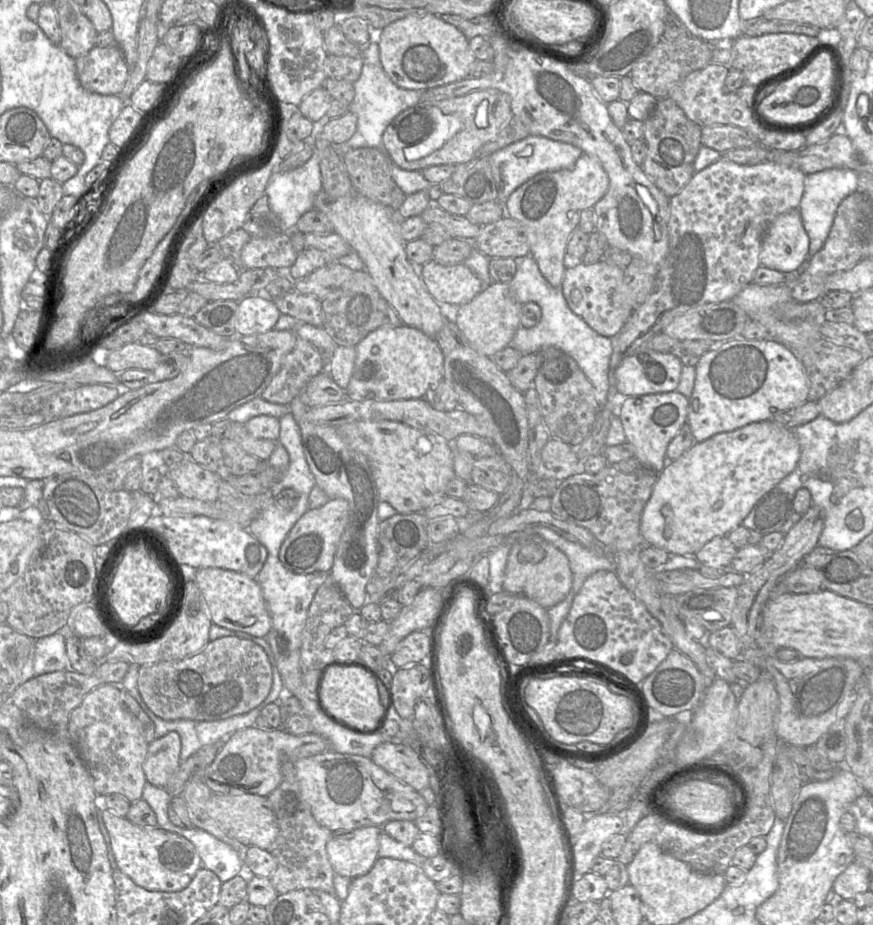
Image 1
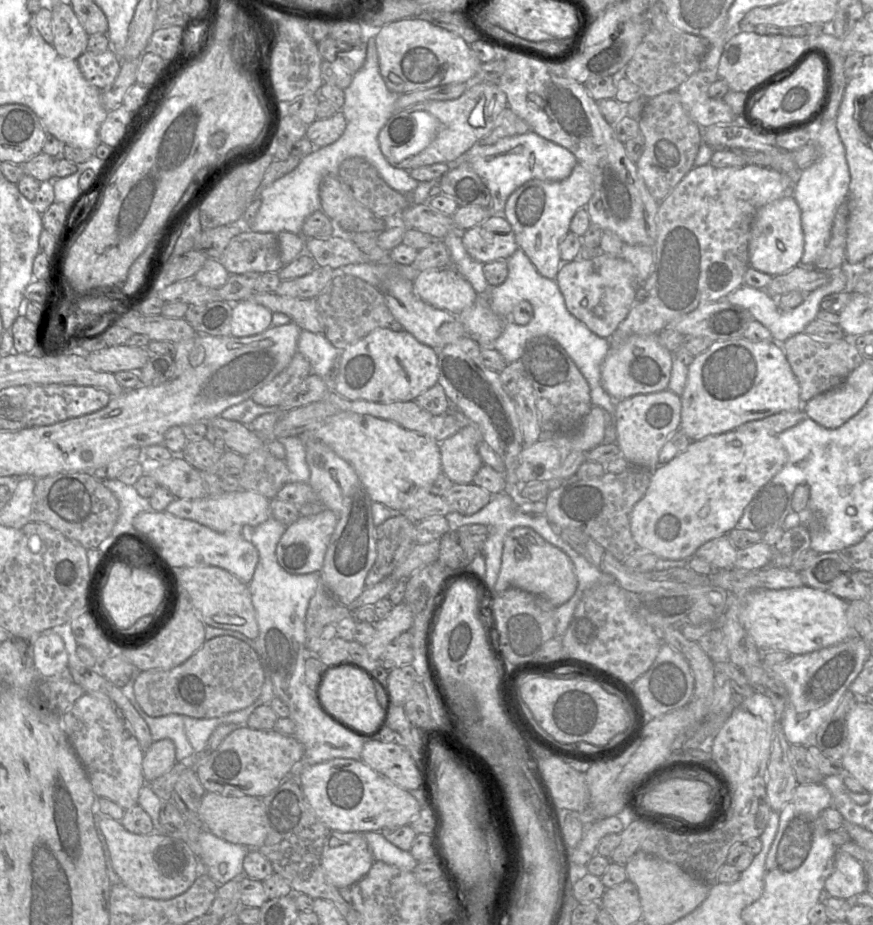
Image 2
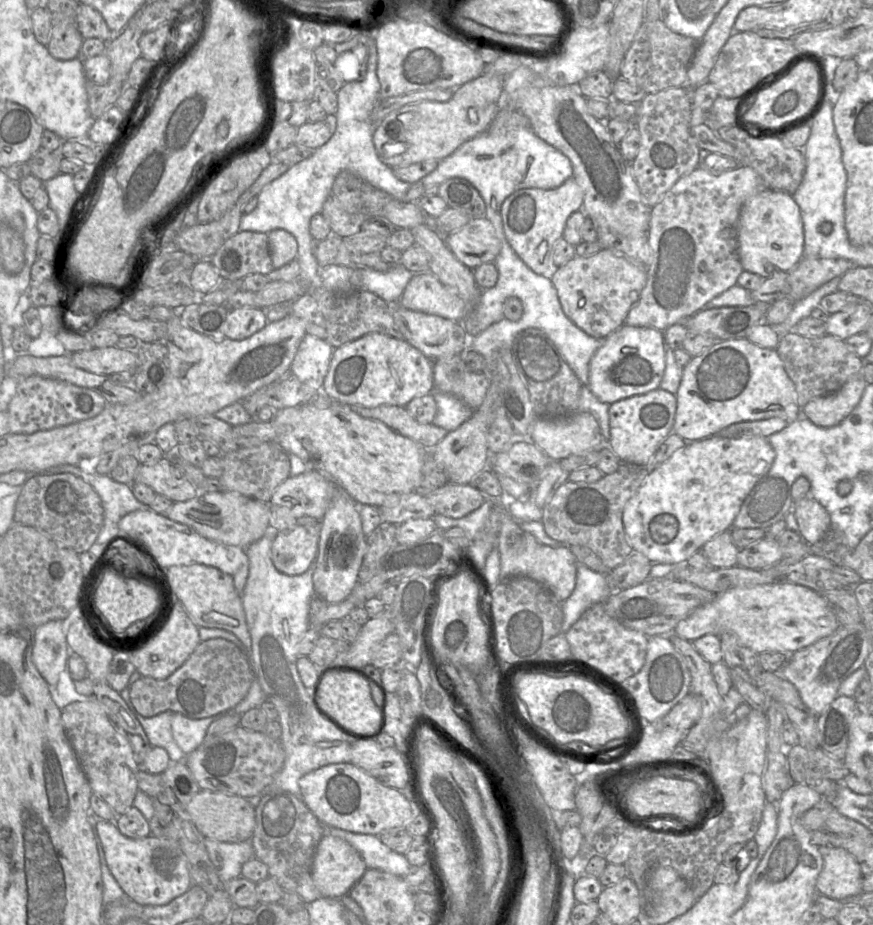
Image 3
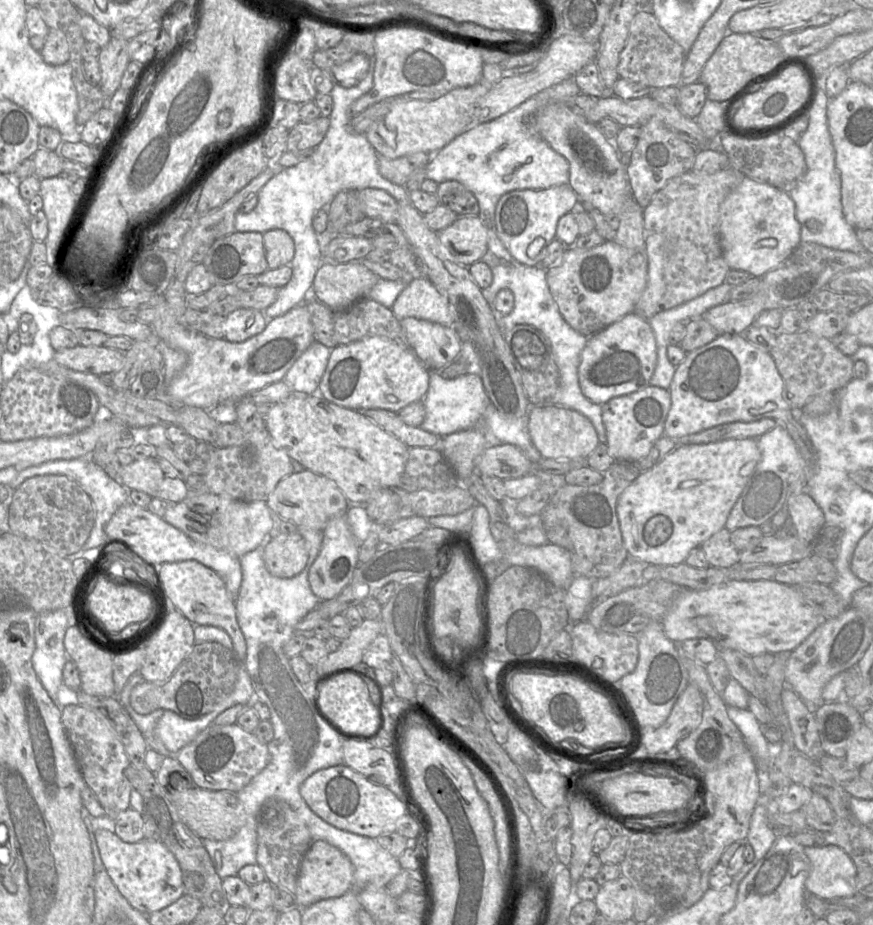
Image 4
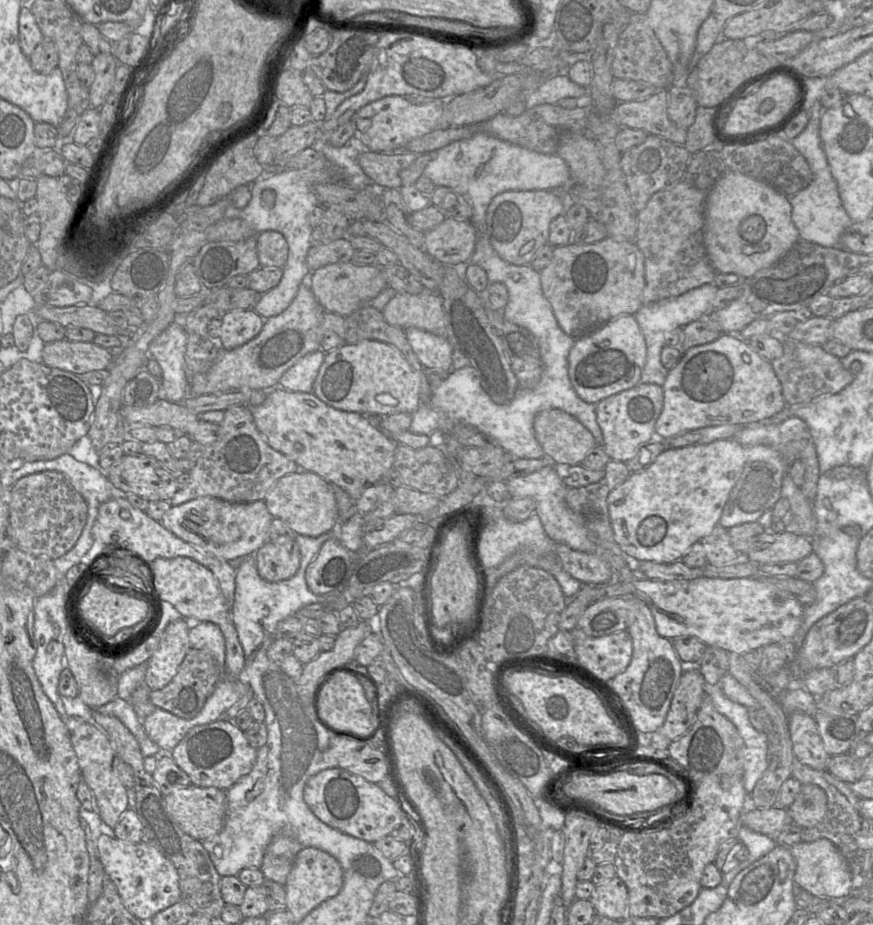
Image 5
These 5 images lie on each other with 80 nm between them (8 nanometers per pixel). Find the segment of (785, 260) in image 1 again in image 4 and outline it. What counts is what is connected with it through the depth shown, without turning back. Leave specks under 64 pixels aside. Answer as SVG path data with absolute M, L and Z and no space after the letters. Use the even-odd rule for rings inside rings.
M744 177L720 206L719 242L730 270L742 270L752 277L761 278L778 267L801 243L801 226L790 195Z

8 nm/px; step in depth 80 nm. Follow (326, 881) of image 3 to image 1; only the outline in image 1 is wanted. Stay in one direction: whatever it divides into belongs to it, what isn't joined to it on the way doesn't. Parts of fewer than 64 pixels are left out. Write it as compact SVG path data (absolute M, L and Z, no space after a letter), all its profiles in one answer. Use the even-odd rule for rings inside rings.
M382 827L332 832L326 851L335 874L350 879L365 875L378 858Z

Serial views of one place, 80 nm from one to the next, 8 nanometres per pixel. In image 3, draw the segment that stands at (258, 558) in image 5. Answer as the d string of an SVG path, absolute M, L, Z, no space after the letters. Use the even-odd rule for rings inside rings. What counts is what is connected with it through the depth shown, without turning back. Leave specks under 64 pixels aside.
M297 525L293 530L278 533L271 546L275 568L288 576L306 572L316 560L320 535L319 525Z

